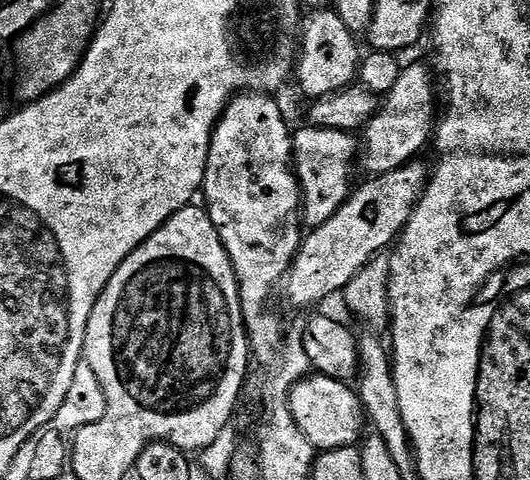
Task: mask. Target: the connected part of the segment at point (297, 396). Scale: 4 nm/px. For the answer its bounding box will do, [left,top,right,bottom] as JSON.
[289,377,366,451]

